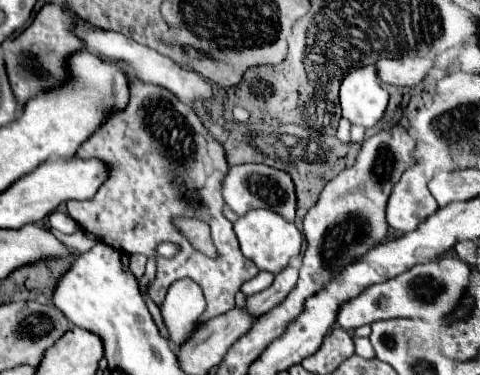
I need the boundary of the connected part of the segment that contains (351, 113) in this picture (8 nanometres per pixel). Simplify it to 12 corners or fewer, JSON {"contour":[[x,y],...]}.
{"contour":[[376,67],[348,73],[340,85],[342,117],[374,127],[388,105]]}

